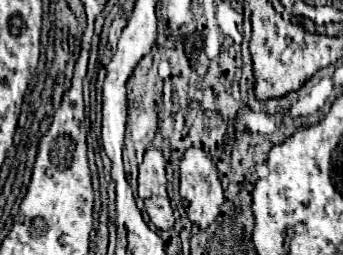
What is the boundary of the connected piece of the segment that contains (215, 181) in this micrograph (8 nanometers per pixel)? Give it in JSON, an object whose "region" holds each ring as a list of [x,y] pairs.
{"region":[[[190,147],[184,153],[184,159],[180,163],[180,197],[186,207],[188,219],[198,227],[206,229],[220,213],[220,205],[224,203],[224,191],[216,173],[216,165],[208,157],[208,153],[200,147]]]}

